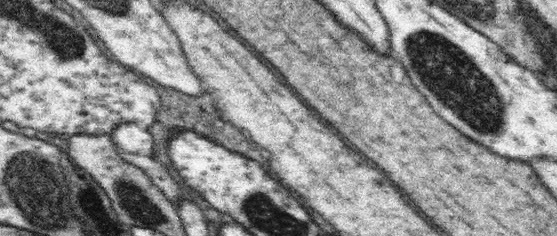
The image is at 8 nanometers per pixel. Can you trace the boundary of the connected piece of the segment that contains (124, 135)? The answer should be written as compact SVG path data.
M122 122L114 126L110 130L110 136L116 148L120 148L122 152L144 156L150 160L156 158L156 144L152 134L148 132L148 128L142 128L136 122Z

